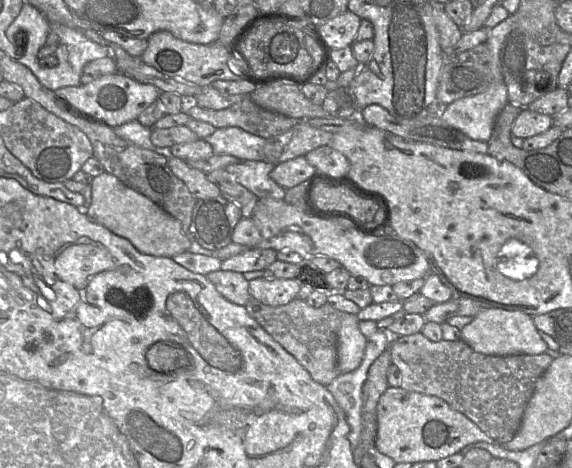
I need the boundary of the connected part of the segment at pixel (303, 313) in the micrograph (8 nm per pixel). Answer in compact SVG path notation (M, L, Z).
M217 270L206 275L215 289L228 301L243 306L248 315L288 353L290 353L316 382L327 386L339 376L337 366L337 338L344 315L349 313L336 310L325 304L319 308L309 306L306 301L293 299L289 303L272 307L256 300L248 288L248 281L242 273Z

